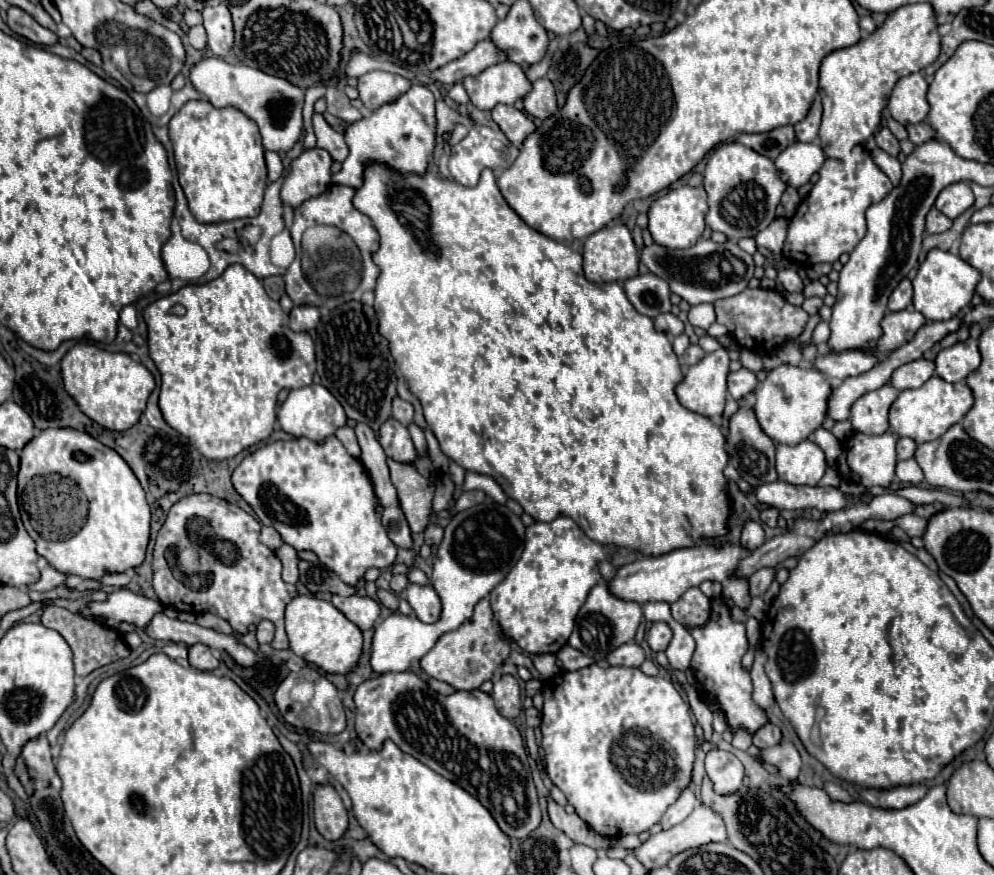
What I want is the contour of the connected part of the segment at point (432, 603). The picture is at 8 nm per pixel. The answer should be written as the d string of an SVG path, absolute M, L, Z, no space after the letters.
M409 584L405 590L405 598L411 604L415 616L421 622L433 624L439 620L441 616L441 600L435 594L433 586L417 586L417 584Z

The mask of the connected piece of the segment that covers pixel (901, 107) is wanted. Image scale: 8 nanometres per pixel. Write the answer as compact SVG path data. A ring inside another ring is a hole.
M921 72L901 78L889 96L886 107L889 115L903 126L923 122L929 112L925 94L927 94L927 82Z

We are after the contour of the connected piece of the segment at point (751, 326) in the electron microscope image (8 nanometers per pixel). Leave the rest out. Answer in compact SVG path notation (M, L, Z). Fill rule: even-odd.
M747 288L737 296L717 300L715 314L717 322L729 330L729 336L733 336L739 346L753 350L759 356L773 354L781 344L795 340L805 330L809 320L809 314L801 306L793 306L777 290L765 288Z

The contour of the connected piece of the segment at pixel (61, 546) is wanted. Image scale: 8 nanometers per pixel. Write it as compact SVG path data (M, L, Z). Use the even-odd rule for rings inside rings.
M49 428L49 430L43 430L37 438L33 438L23 448L23 452L21 452L21 468L19 468L17 480L19 480L19 490L17 490L17 496L19 496L19 512L21 512L23 526L25 526L27 534L35 540L37 554L43 556L55 570L59 570L59 572L63 572L67 576L75 574L75 576L81 576L81 578L101 580L105 574L125 572L129 568L137 568L137 566L143 564L145 550L147 550L150 537L151 510L147 500L145 500L145 492L143 492L137 476L133 474L133 470L127 466L127 462L115 450L103 446L101 442L97 442L93 436L89 436L85 432L73 430L73 428Z

